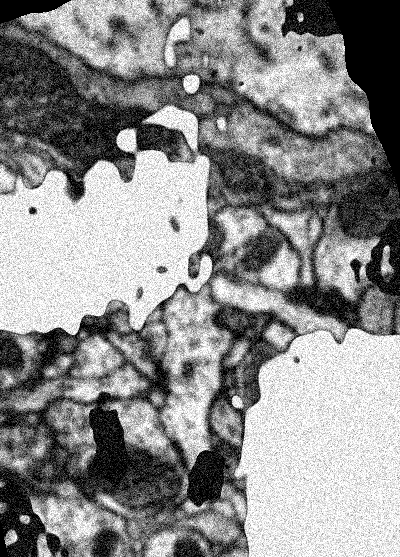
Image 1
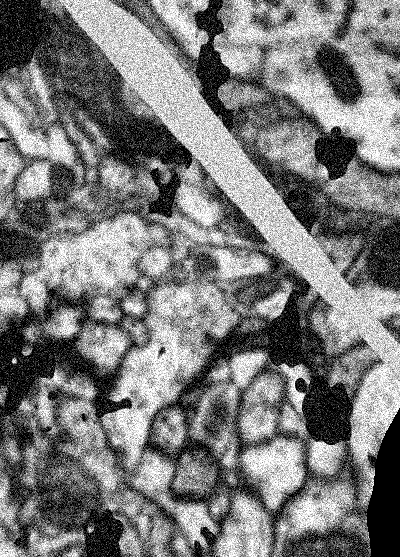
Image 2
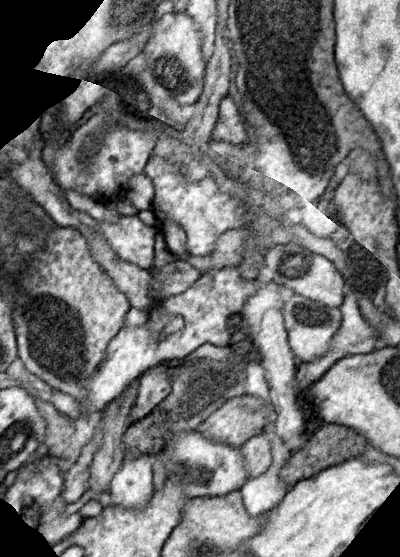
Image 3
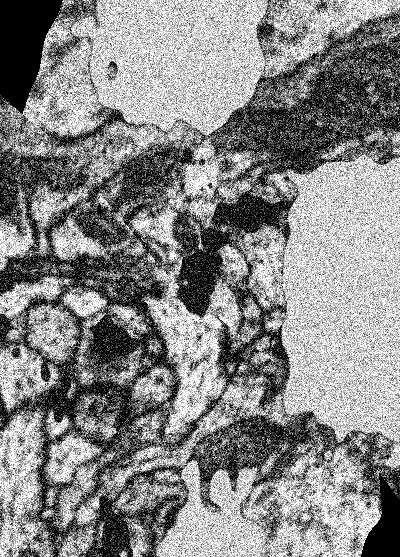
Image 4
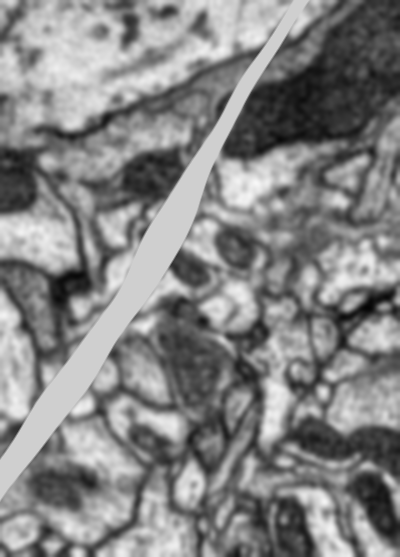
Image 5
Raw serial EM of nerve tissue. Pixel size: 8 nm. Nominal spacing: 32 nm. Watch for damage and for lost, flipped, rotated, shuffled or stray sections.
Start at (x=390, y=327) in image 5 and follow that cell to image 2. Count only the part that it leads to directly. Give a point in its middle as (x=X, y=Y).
(x=65, y=321)

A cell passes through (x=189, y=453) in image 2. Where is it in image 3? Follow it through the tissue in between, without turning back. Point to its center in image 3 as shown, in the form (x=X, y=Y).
(x=148, y=436)

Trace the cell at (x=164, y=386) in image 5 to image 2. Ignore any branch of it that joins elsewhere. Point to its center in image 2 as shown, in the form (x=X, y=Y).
(x=260, y=406)

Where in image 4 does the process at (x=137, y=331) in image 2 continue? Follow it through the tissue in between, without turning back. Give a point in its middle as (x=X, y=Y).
(x=248, y=330)

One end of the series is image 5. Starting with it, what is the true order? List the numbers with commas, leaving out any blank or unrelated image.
5, 3, 1, 4, 2

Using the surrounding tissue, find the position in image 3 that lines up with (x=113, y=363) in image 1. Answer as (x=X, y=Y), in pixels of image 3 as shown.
(x=139, y=258)

